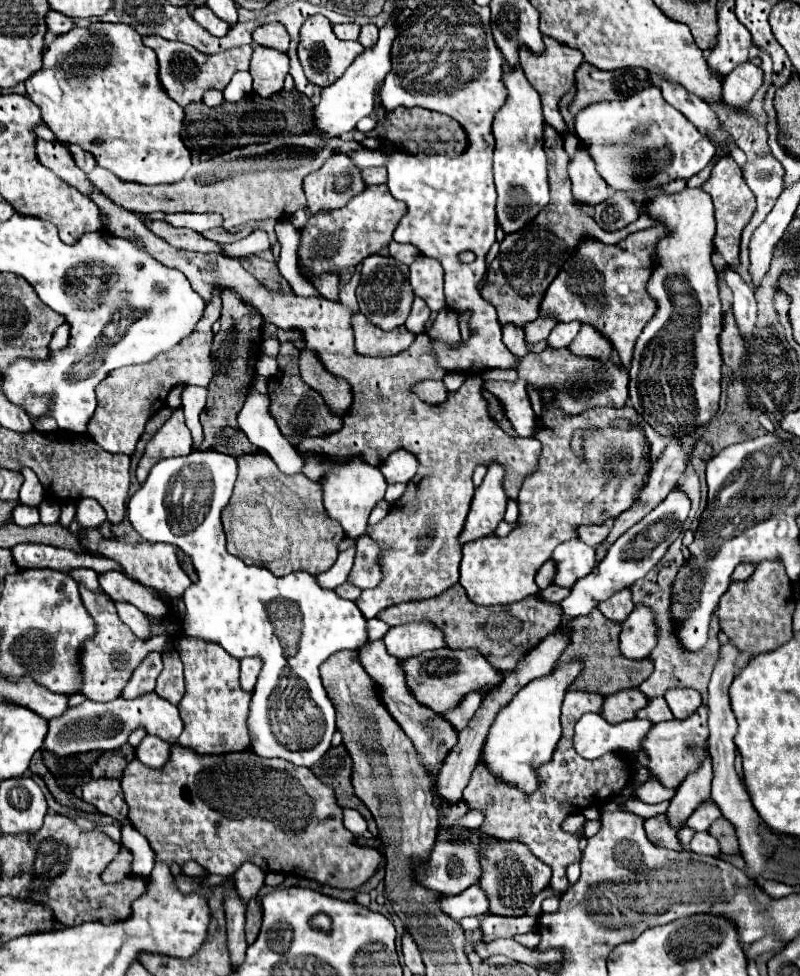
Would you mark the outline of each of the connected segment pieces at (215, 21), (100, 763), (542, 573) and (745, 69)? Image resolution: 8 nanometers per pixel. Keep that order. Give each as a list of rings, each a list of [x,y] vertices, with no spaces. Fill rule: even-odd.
[[[206,4],[204,6],[196,6],[192,16],[194,16],[194,20],[198,24],[202,24],[202,28],[206,28],[214,36],[224,36],[230,30],[230,24],[226,24],[222,18],[218,18],[210,8],[206,8]]]
[[[130,744],[120,746],[112,752],[102,752],[102,756],[92,766],[92,778],[122,778],[122,772],[128,762],[134,760],[134,748]]]
[[[548,560],[546,564],[542,564],[542,568],[540,568],[538,574],[536,574],[536,584],[538,584],[540,590],[548,588],[548,586],[554,582],[554,570],[556,570],[554,560]]]
[[[744,62],[738,64],[724,80],[724,92],[722,96],[726,96],[726,100],[730,100],[730,104],[742,104],[746,106],[754,92],[762,86],[762,68],[754,66],[752,62]]]

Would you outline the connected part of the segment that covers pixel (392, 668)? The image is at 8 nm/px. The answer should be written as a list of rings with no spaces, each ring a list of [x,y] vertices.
[[[372,640],[372,642],[364,644],[360,648],[360,660],[362,660],[362,666],[366,668],[366,672],[370,672],[374,682],[382,688],[382,700],[386,702],[388,712],[400,724],[400,728],[406,732],[406,736],[412,740],[422,766],[426,768],[430,780],[434,782],[434,772],[438,770],[438,766],[442,766],[442,762],[446,760],[446,754],[458,742],[458,730],[450,722],[446,722],[438,712],[434,712],[432,708],[426,708],[424,704],[420,704],[416,700],[416,696],[412,694],[412,690],[406,684],[406,674],[402,672],[400,660],[386,652],[386,646],[382,640]]]

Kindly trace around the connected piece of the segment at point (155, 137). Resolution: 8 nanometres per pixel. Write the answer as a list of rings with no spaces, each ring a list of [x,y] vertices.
[[[92,22],[86,28],[72,28],[72,32],[60,34],[56,36],[56,40],[48,46],[48,52],[44,52],[44,64],[38,72],[34,72],[28,80],[28,96],[34,104],[40,106],[42,110],[42,118],[46,122],[46,126],[56,134],[58,142],[68,142],[68,144],[78,144],[82,146],[86,152],[94,154],[94,158],[98,160],[98,166],[108,168],[110,172],[114,172],[116,176],[120,176],[126,182],[138,182],[138,184],[172,184],[182,180],[182,176],[186,174],[186,170],[190,168],[190,150],[184,146],[182,142],[182,124],[184,124],[184,108],[180,104],[176,104],[164,90],[164,86],[160,84],[158,78],[158,60],[154,56],[154,50],[142,44],[142,36],[128,24],[112,24],[112,22]]]

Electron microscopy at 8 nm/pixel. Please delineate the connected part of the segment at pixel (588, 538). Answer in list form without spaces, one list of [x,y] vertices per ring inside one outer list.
[[[600,524],[600,526],[580,526],[578,528],[578,538],[584,544],[596,548],[608,536],[608,530],[610,530],[608,524]]]

